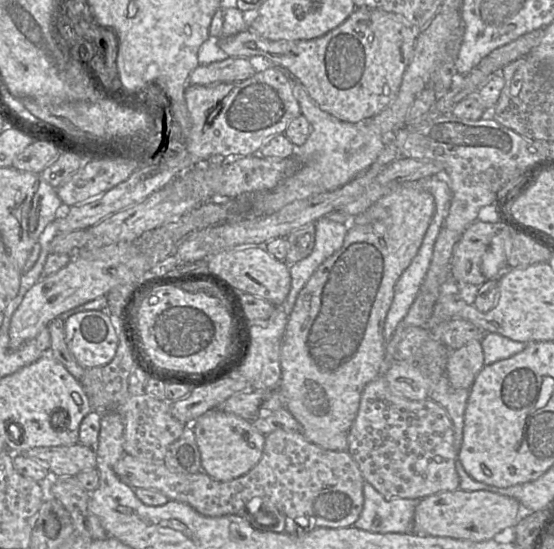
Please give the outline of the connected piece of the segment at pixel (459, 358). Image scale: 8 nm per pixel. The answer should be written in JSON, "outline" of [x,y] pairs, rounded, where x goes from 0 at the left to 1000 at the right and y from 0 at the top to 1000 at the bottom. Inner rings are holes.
{"outline":[[[865,619],[812,639],[805,683],[821,709],[848,709],[859,685],[874,668],[874,648]]]}

